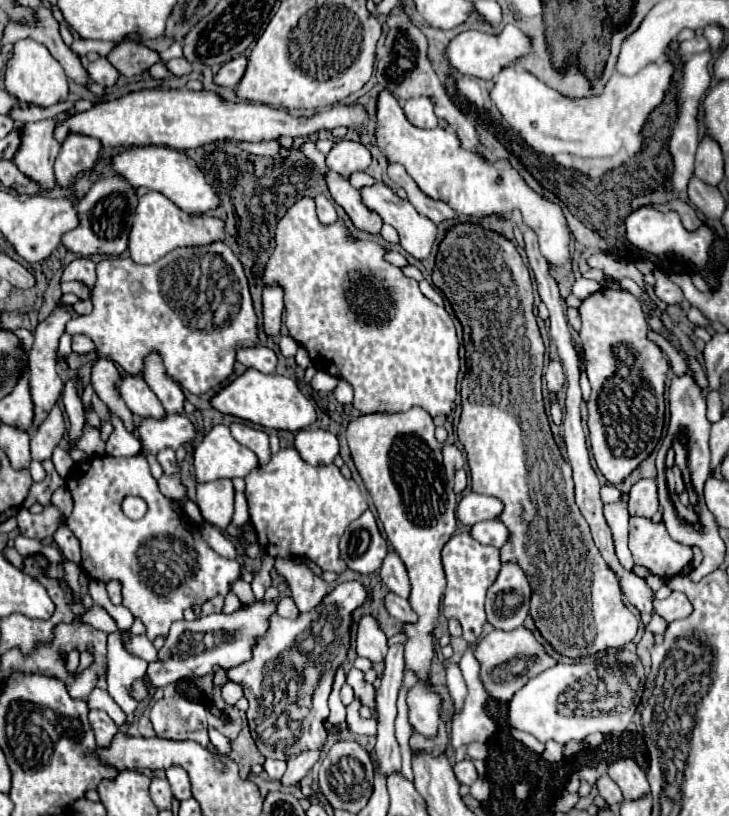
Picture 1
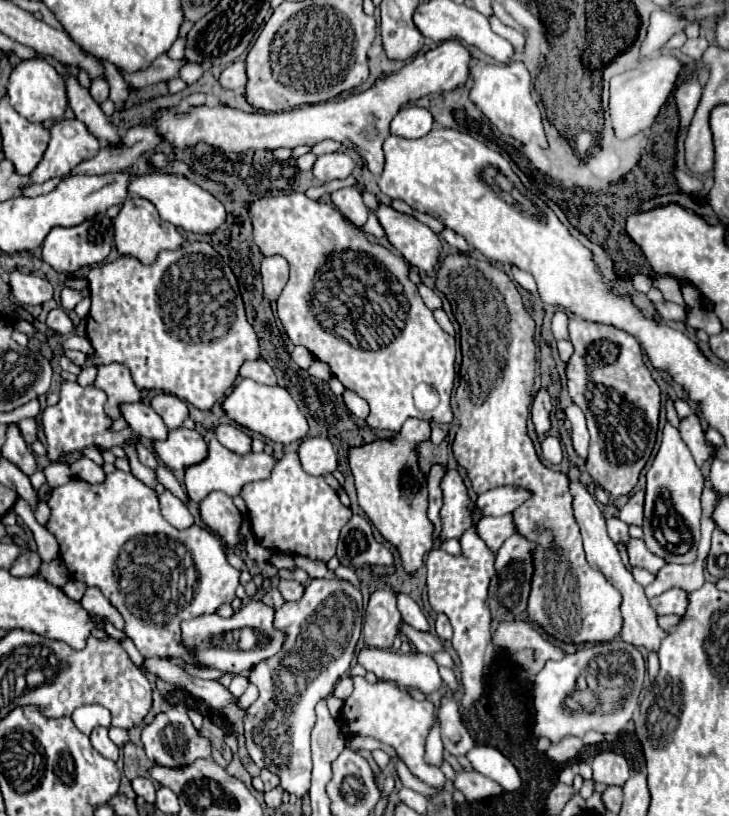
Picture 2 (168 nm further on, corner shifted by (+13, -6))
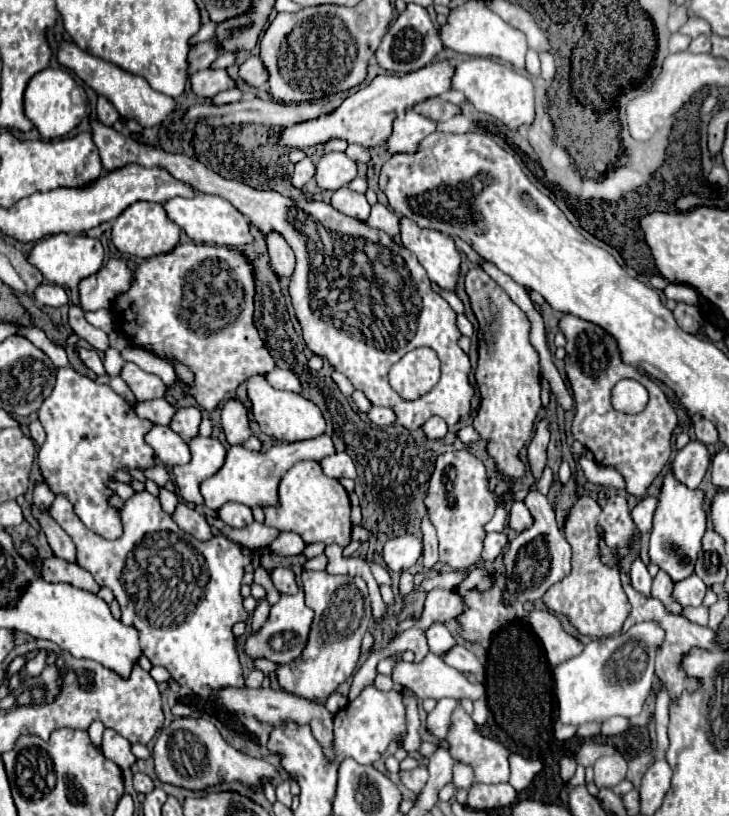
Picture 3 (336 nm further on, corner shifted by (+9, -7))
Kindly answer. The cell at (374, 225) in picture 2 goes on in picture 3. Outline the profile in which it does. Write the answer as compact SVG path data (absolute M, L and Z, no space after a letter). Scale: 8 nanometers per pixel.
M375 203L371 207L371 215L367 219L367 225L369 227L375 227L375 229L381 229L385 231L389 237L397 237L399 235L399 215L389 211L387 207L383 207L381 203Z

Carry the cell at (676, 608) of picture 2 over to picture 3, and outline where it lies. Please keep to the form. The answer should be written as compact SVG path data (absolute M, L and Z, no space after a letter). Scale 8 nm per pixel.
M693 573L693 575L689 575L687 579L683 579L683 581L679 581L679 583L675 585L673 597L675 597L683 607L687 607L687 605L697 607L697 605L703 603L705 591L707 591L705 583Z

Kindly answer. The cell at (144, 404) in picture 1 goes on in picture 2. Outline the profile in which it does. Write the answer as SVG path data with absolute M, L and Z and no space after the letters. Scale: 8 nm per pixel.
M145 402L121 404L119 410L121 410L121 416L127 420L129 428L135 434L139 434L141 438L165 440L169 428L161 420L161 416L157 416L157 412L153 412L153 408L149 404L145 404Z

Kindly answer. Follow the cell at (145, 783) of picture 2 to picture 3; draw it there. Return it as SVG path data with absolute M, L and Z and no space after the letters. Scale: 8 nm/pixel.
M135 773L133 775L133 785L137 793L149 793L153 791L153 781L145 773Z

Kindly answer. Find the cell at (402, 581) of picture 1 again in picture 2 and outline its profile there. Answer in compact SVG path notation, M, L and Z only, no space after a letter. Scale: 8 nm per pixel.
M387 586L387 590L391 590L395 596L397 596L397 608L399 608L399 612L401 612L401 618L407 622L407 624L411 624L413 628L417 628L417 630L429 630L429 624L427 624L427 618L423 616L423 612L421 612L421 608L407 596L407 594L401 594L399 590L395 590L395 588L391 588L391 586Z

